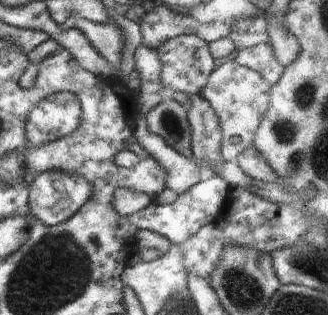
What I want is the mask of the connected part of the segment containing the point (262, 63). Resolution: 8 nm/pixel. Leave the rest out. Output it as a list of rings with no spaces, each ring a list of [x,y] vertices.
[[[259,44],[250,49],[243,48],[239,51],[236,62],[258,71],[267,81],[273,85],[283,73],[284,67],[274,56],[270,44]]]

